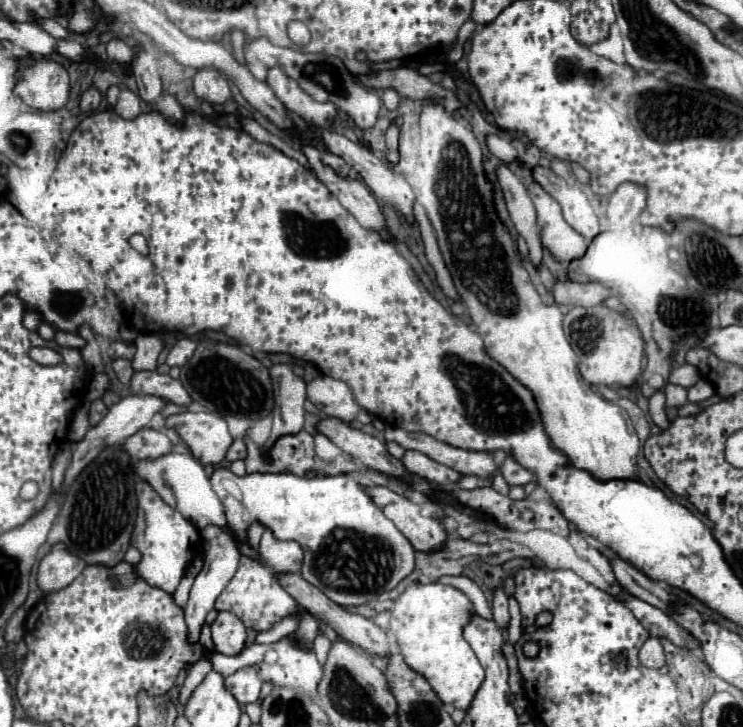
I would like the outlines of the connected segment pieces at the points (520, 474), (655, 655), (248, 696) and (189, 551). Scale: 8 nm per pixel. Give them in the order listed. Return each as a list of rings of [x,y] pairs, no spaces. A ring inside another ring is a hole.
[[[506,457],[506,461],[504,461],[500,471],[502,471],[502,477],[508,481],[508,485],[526,485],[526,483],[532,481],[532,473],[526,471],[512,457]]]
[[[650,637],[650,639],[642,645],[638,657],[640,657],[640,663],[642,663],[644,667],[650,667],[650,669],[660,669],[660,667],[664,667],[664,649],[662,649],[660,639],[658,639],[658,637]]]
[[[244,667],[244,669],[236,671],[236,673],[232,673],[230,677],[226,677],[224,687],[236,697],[236,701],[240,705],[246,705],[246,703],[258,701],[262,681],[256,677],[256,669]]]
[[[136,487],[136,495],[138,519],[130,539],[130,545],[134,545],[142,553],[142,561],[136,565],[136,571],[152,587],[164,589],[166,593],[174,593],[186,571],[186,565],[194,557],[194,547],[200,543],[200,533],[176,509],[166,505],[152,487]]]

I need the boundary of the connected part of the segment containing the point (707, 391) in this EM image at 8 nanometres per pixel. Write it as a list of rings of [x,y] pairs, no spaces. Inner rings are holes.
[[[700,379],[696,385],[692,385],[692,387],[688,389],[688,401],[692,401],[692,403],[700,403],[700,401],[712,397],[712,395],[714,395],[714,389],[712,389],[712,385],[710,385],[708,381],[704,381],[704,379]]]

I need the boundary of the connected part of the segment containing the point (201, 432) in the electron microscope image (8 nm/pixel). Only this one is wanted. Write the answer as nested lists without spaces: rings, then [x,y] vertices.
[[[194,402],[184,413],[166,417],[166,427],[174,429],[204,465],[216,465],[232,445],[232,435],[224,416]]]

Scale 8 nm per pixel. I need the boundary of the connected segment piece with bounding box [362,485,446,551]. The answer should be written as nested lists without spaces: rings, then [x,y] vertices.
[[[362,487],[378,507],[382,507],[384,515],[410,539],[414,549],[418,551],[434,551],[440,549],[446,541],[446,531],[438,525],[436,519],[420,515],[416,503],[406,499],[404,495],[394,493],[388,487]]]

